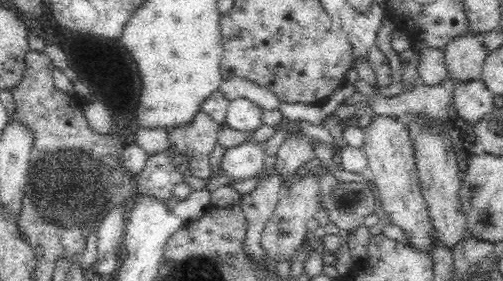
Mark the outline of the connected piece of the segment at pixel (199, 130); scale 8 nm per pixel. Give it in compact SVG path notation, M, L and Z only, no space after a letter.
M200 108L189 122L168 130L171 148L175 148L179 154L187 155L189 175L210 179L209 155L218 145L217 132L220 128L220 124Z

